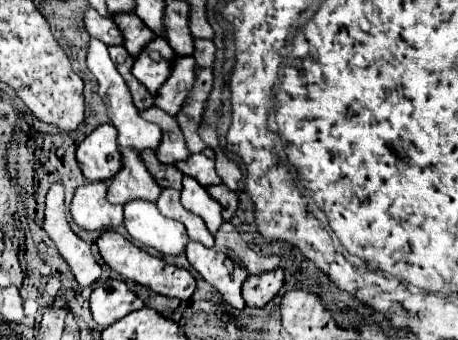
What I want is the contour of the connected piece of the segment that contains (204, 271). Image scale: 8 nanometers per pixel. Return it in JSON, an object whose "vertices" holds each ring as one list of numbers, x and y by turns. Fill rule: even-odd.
{"vertices":[[191,241,187,245,185,255,187,255,191,267,209,285,213,285,229,305,233,305,235,309,245,307,245,301,241,297,241,285,247,279,245,269,241,269,237,263,233,263,225,253,207,249,195,241]]}

